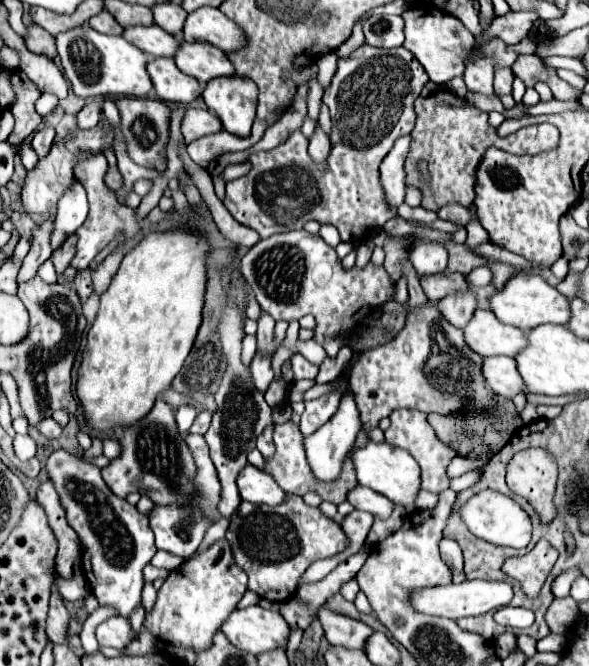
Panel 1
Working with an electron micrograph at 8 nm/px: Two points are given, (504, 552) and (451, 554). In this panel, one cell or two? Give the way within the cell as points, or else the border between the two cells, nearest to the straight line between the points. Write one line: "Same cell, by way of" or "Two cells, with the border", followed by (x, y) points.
Two cells, with the border (447, 538), (454, 540), (461, 547), (462, 555), (464, 558), (464, 571), (468, 579)

